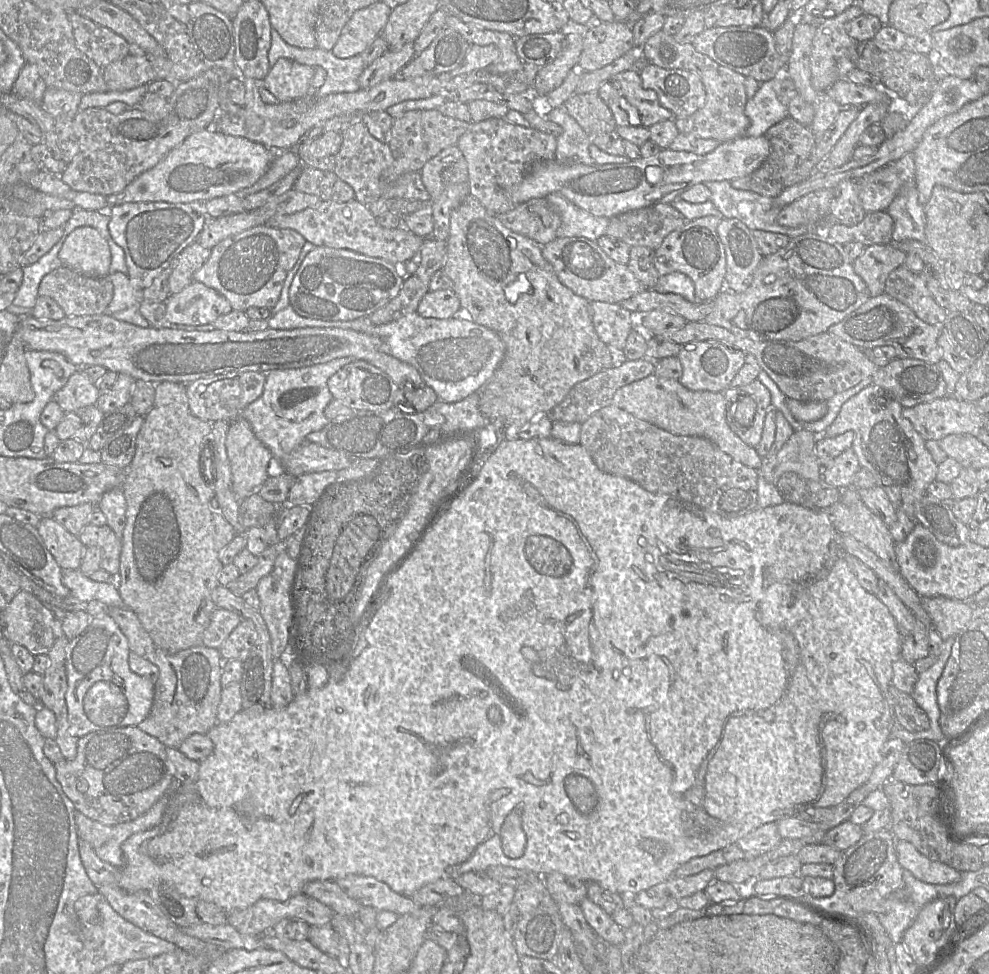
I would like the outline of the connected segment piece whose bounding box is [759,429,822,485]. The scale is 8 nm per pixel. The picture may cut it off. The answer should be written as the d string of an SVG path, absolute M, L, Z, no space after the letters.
M806 429L794 431L788 441L782 446L776 457L762 458L759 474L769 483L777 484L778 479L787 472L793 472L805 480L820 481L822 468L816 455L817 435Z

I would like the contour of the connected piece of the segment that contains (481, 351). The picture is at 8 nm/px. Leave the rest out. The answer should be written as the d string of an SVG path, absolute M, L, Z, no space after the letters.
M289 305L268 318L269 327L289 330L305 327L337 327L352 329L382 340L380 351L390 354L415 367L425 383L437 394L438 399L447 403L458 402L477 392L499 367L504 358L505 346L493 330L473 320L461 318L426 318L417 311L402 318L375 325L369 316L348 321L323 321L306 318L297 314Z

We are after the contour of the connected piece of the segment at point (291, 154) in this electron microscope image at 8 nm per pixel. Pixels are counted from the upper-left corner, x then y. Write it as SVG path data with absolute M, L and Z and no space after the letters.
M294 150L280 151L279 153L276 153L270 168L261 179L251 187L236 194L241 197L246 197L267 189L299 167L300 164L300 158Z

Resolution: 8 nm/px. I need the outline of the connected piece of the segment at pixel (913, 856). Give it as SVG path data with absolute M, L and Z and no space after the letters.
M897 840L895 850L899 864L918 880L930 884L951 884L960 880L961 872L921 854L910 842Z

